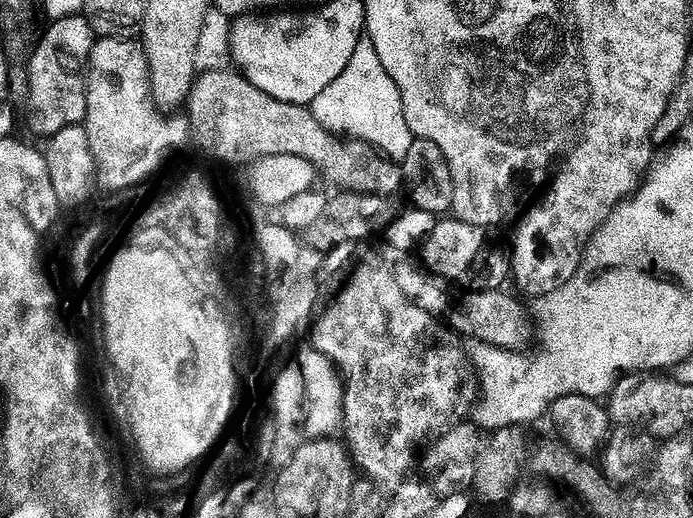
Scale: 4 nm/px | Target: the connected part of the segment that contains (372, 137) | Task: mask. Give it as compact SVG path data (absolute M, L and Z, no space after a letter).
M366 34L361 36L346 70L318 94L310 111L315 120L333 135L371 144L378 152L396 162L404 159L414 139L404 120L398 88L380 64L374 44Z

